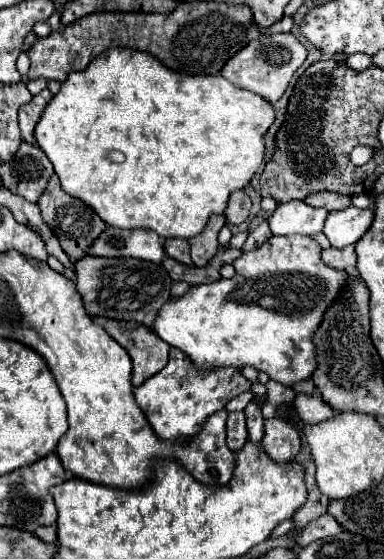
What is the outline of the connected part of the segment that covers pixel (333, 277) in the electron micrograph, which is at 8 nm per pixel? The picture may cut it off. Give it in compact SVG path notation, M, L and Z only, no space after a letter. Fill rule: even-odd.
M272 236L260 248L244 252L234 260L236 274L230 280L222 278L212 284L192 286L184 296L168 300L158 310L152 332L186 352L204 370L216 366L254 366L284 386L306 380L316 370L312 336L322 322L324 310L334 302L348 278L344 270L328 268L320 260L320 252L322 248L310 236Z

